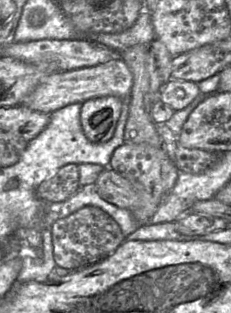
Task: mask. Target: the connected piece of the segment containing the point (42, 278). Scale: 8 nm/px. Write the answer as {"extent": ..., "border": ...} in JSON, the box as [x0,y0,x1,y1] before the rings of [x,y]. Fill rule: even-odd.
{"extent":[17,229,56,283],"border":[[[51,229],[42,230],[42,257],[25,256],[22,258],[22,268],[17,283],[47,282],[49,275],[56,267],[53,253],[53,239]]]}

